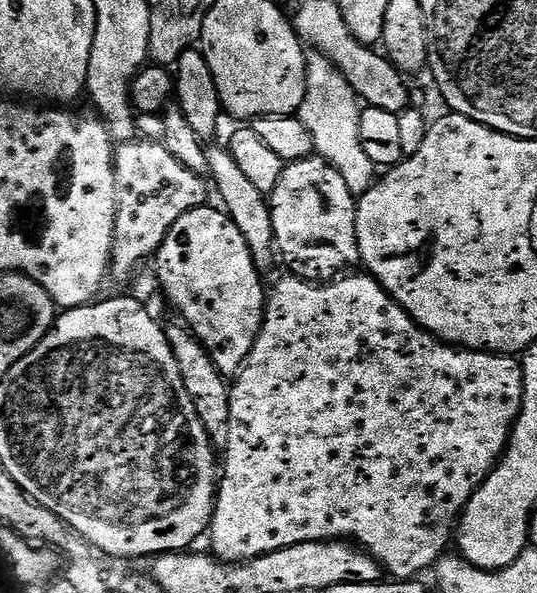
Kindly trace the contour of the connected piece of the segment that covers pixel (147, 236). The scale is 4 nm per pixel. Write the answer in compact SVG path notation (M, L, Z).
M136 137L130 143L121 143L115 147L115 184L117 185L117 217L113 229L113 245L111 246L112 276L123 279L134 276L140 270L143 259L150 260L159 252L159 247L165 241L169 229L177 225L177 217L189 213L193 209L204 206L208 202L207 187L204 176L193 173L193 169L185 169L169 149L165 149L162 141L150 143L147 139Z

